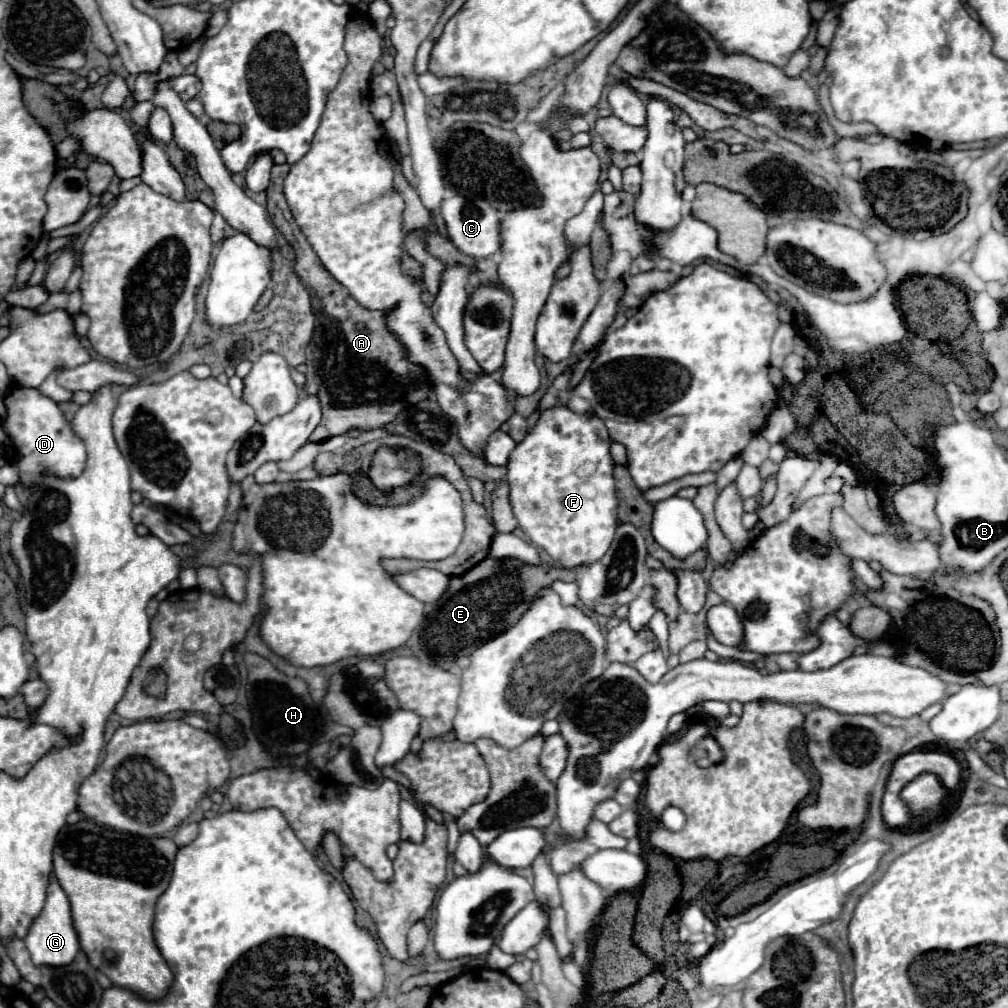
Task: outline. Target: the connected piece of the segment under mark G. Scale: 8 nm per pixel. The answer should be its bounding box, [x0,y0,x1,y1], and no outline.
[24,879,80,967]

